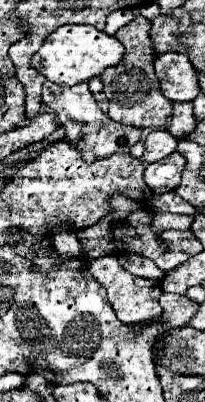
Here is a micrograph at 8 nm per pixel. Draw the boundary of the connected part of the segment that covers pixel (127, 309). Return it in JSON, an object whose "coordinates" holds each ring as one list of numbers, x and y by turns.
{"coordinates":[[103,256,103,258,95,258,89,260,89,272,93,274,93,278,105,286,109,302,117,314,117,318,125,324,133,324,133,322,143,322,149,318,159,316,163,310,159,306,159,296,161,296,161,282,157,280,147,280,147,278,137,278,133,274,129,274,125,268,121,268,121,264,117,262,115,256]]}

